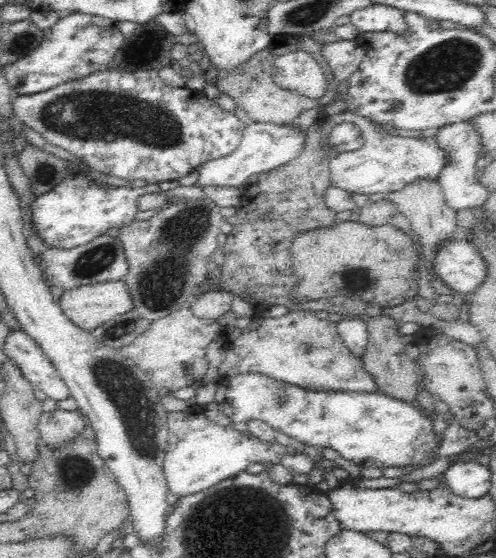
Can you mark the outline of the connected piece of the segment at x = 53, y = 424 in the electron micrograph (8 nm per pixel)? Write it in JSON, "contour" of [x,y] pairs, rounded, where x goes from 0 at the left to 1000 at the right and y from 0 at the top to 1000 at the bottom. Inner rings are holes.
{"contour":[[[115,731],[105,738],[87,738],[79,756],[81,790],[109,805],[131,799],[167,774],[173,760],[173,751],[155,737]]]}

